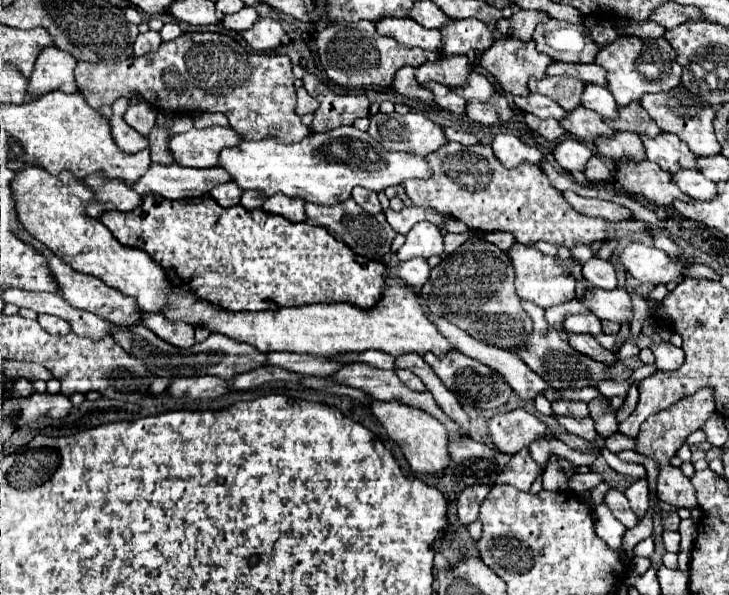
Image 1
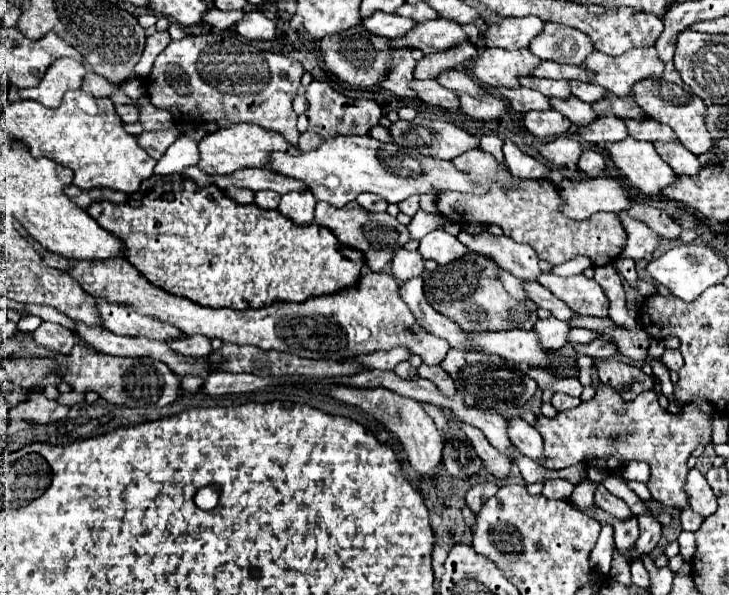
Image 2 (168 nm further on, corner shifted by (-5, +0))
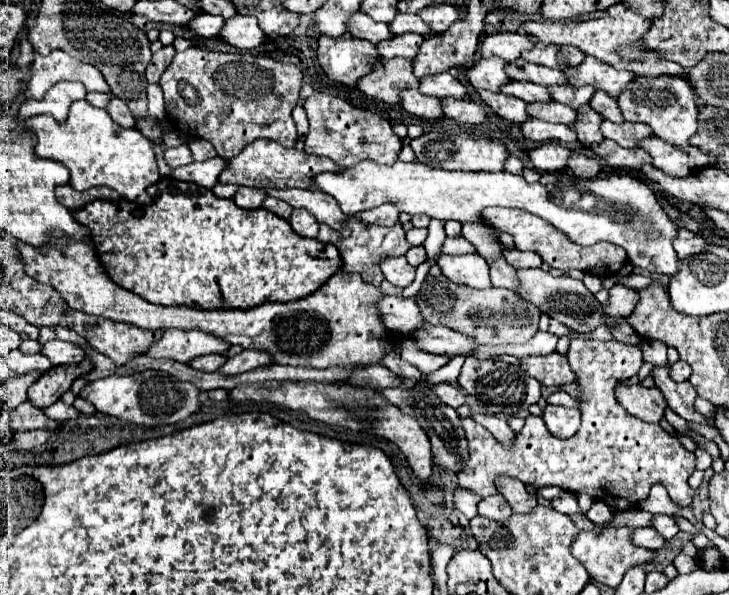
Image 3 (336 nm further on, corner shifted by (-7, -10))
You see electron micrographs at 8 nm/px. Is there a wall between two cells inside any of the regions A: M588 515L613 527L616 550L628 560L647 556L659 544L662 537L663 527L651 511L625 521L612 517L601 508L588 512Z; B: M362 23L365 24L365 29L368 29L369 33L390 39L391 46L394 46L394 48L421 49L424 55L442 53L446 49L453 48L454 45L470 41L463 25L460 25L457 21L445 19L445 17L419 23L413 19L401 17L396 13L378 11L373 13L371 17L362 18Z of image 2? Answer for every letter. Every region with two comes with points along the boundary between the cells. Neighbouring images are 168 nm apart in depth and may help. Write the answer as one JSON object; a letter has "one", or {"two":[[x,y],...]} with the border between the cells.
{"A":{"two":[[636,516],[639,534],[632,547],[631,558]]},"B":{"two":[[417,22],[403,36],[391,40]]}}

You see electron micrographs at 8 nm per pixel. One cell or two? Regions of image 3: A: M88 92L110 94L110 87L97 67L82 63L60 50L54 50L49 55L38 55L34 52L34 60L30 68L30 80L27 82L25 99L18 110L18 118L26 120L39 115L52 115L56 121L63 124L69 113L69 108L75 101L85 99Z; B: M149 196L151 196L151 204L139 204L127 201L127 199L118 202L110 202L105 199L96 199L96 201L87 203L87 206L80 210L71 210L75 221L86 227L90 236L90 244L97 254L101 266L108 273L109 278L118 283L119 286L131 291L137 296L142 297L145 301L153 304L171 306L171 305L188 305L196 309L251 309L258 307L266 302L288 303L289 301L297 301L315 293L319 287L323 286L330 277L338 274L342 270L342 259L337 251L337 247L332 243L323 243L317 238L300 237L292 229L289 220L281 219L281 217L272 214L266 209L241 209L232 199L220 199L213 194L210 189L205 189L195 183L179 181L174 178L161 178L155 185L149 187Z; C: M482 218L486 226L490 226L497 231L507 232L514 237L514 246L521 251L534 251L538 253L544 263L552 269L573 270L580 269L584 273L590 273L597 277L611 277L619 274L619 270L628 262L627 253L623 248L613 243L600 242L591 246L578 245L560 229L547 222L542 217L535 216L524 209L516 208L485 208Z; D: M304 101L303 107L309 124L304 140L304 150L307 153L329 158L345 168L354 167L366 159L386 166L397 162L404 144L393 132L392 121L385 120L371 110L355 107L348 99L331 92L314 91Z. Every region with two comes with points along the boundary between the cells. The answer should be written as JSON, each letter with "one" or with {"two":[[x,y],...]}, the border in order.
{"A":{"two":[[88,91],[77,80],[63,80],[57,82],[39,99],[25,97]]},"B":"one","C":"one","D":"one"}

